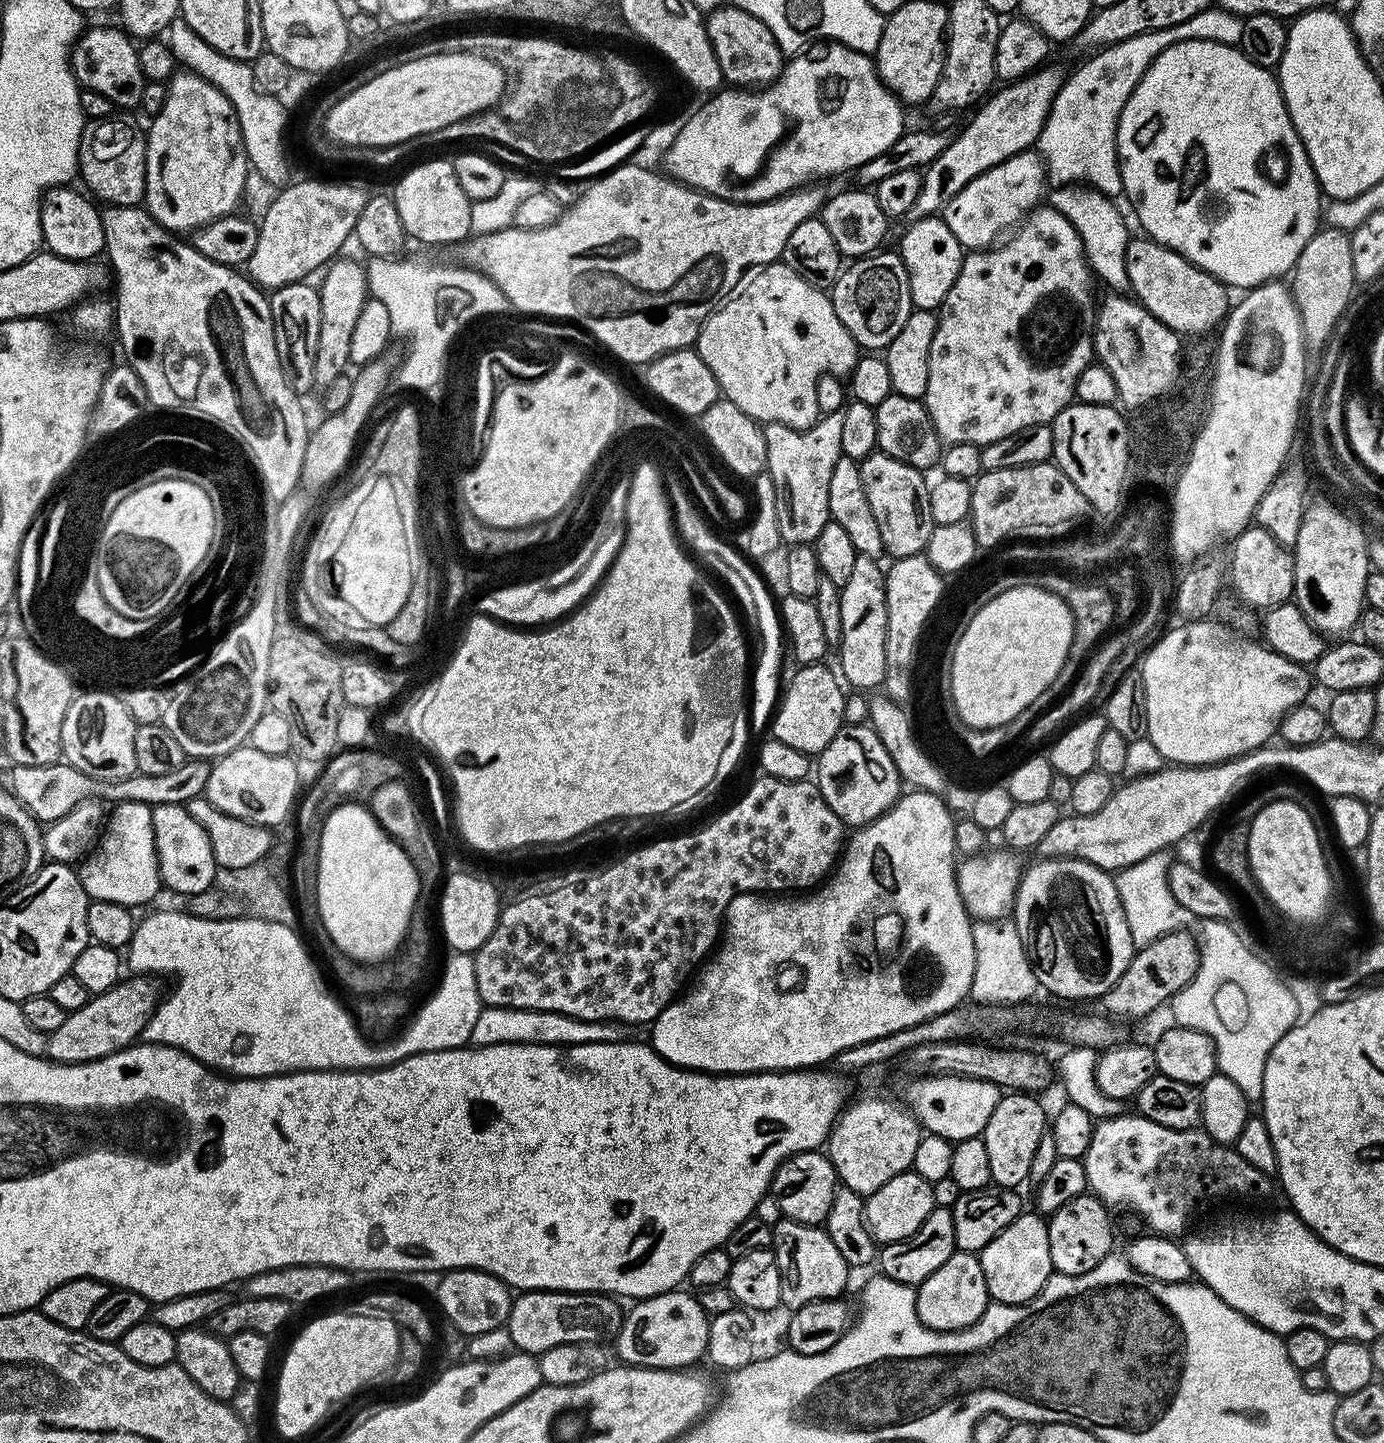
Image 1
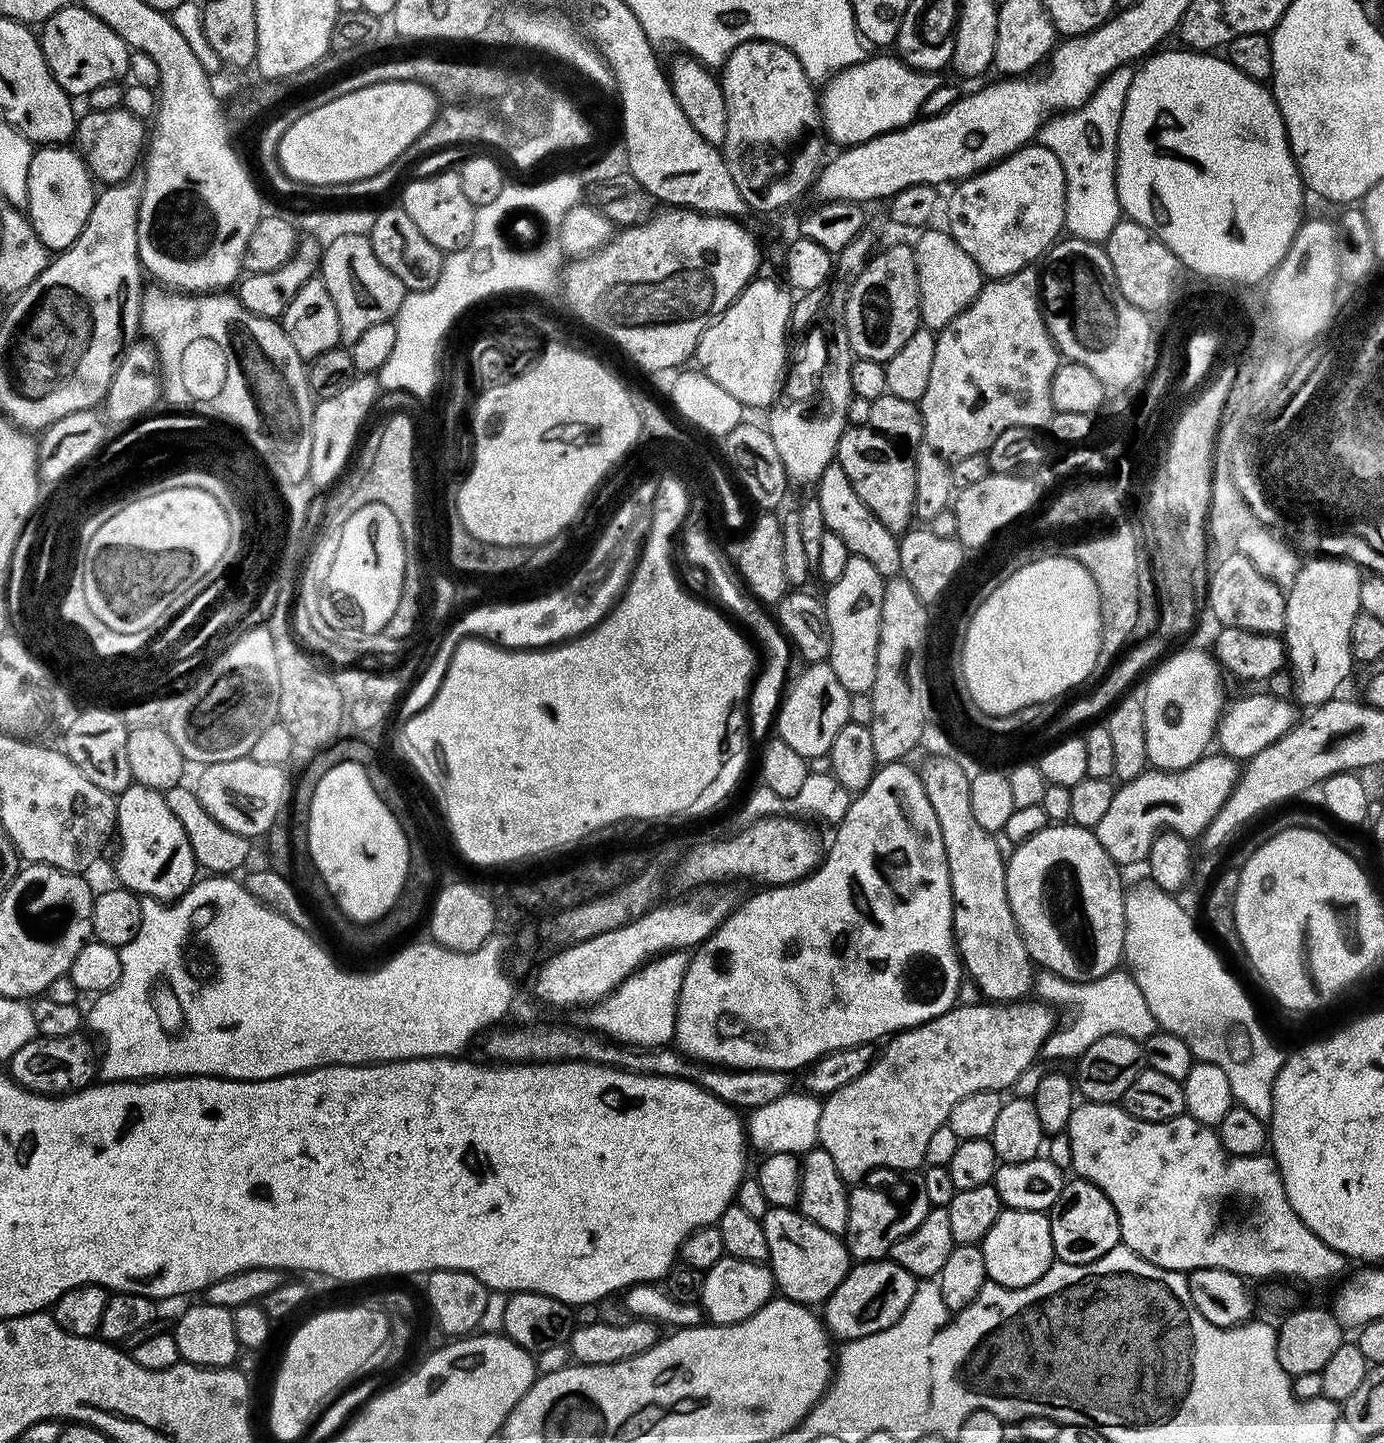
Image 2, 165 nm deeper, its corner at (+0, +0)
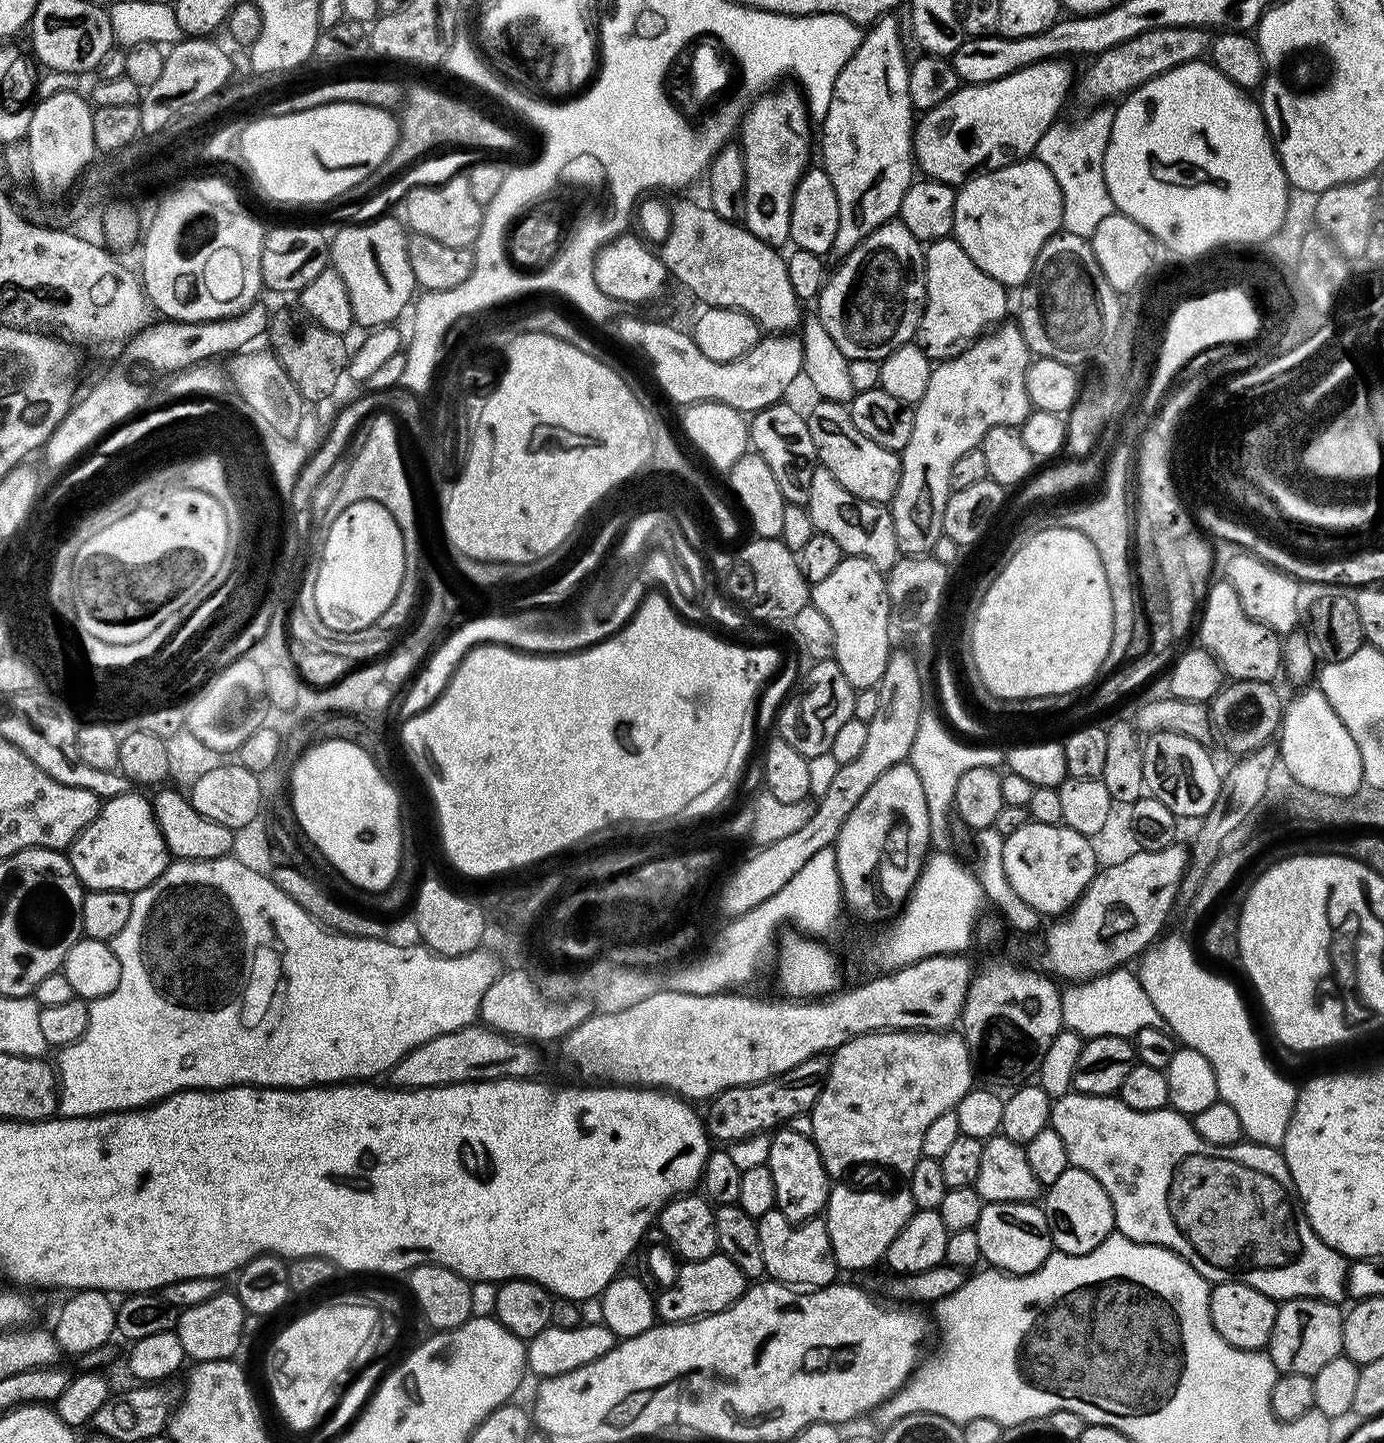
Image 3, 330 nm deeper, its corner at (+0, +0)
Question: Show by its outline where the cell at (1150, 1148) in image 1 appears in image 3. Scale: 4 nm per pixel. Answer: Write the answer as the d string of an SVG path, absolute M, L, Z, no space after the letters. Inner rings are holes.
M1075 1090L1066 1096L1055 1097L1050 1127L1056 1131L1058 1138L1062 1138L1062 1143L1066 1146L1069 1165L1092 1174L1101 1183L1103 1190L1106 1190L1110 1202L1113 1203L1114 1218L1116 1219L1115 1231L1119 1235L1130 1238L1139 1244L1153 1244L1159 1248L1170 1249L1174 1254L1181 1256L1190 1266L1194 1266L1194 1270L1198 1270L1198 1274L1202 1274L1209 1282L1254 1286L1254 1290L1262 1290L1262 1294L1266 1294L1277 1302L1311 1296L1339 1305L1340 1299L1345 1299L1348 1291L1349 1261L1338 1250L1334 1250L1329 1244L1322 1242L1310 1226L1310 1222L1305 1218L1300 1197L1296 1195L1292 1175L1284 1161L1284 1153L1279 1147L1251 1142L1214 1146L1200 1137L1195 1123L1189 1117L1183 1116L1182 1113L1171 1107L1159 1108L1153 1112L1139 1112L1123 1104L1116 1096L1084 1096Z

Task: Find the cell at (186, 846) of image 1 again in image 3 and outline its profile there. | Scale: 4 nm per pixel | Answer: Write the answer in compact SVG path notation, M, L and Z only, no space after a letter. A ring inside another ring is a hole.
M129 790L117 796L107 797L101 803L100 813L94 818L94 822L90 822L90 826L86 826L86 830L82 830L82 834L78 834L71 848L67 849L68 861L74 866L74 874L85 889L122 890L134 894L150 886L154 878L158 878L168 869L170 853L163 840L162 830L159 829L159 824L155 820L151 799L147 795L139 796L135 791Z

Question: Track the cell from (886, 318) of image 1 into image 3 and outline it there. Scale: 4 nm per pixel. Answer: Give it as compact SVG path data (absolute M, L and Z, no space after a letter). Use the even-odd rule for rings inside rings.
M899 222L884 224L870 238L866 238L850 254L839 261L840 269L836 276L840 280L856 280L856 285L849 292L836 292L831 296L828 290L820 293L818 313L830 337L837 343L838 350L847 360L870 358L884 360L898 346L909 343L920 327L920 319L924 313L926 285L924 282L924 250L925 245L906 226Z

